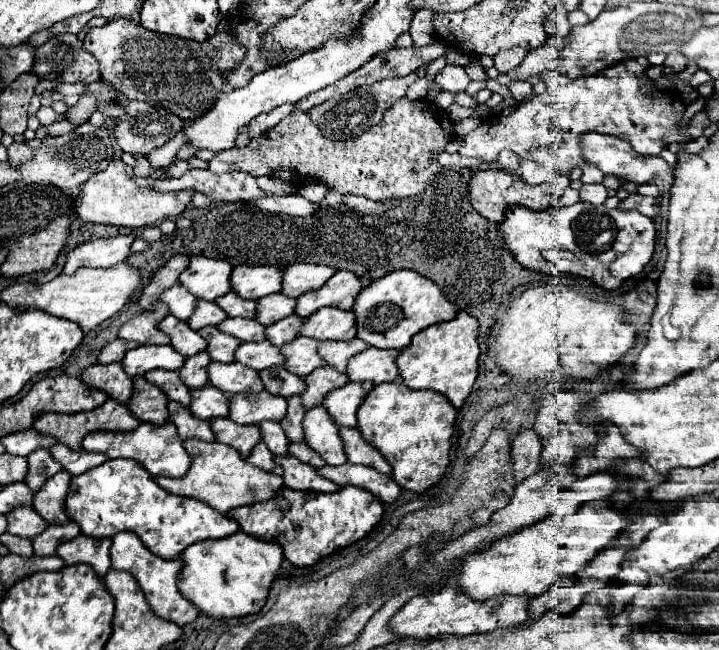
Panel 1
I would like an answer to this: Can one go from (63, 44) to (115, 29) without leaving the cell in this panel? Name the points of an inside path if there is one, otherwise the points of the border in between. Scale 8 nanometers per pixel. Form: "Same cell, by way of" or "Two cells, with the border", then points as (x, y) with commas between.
Two cells, with the border (82, 42), (83, 49), (91, 53), (91, 55), (94, 55), (95, 59), (97, 59), (97, 61), (99, 62), (101, 80)

